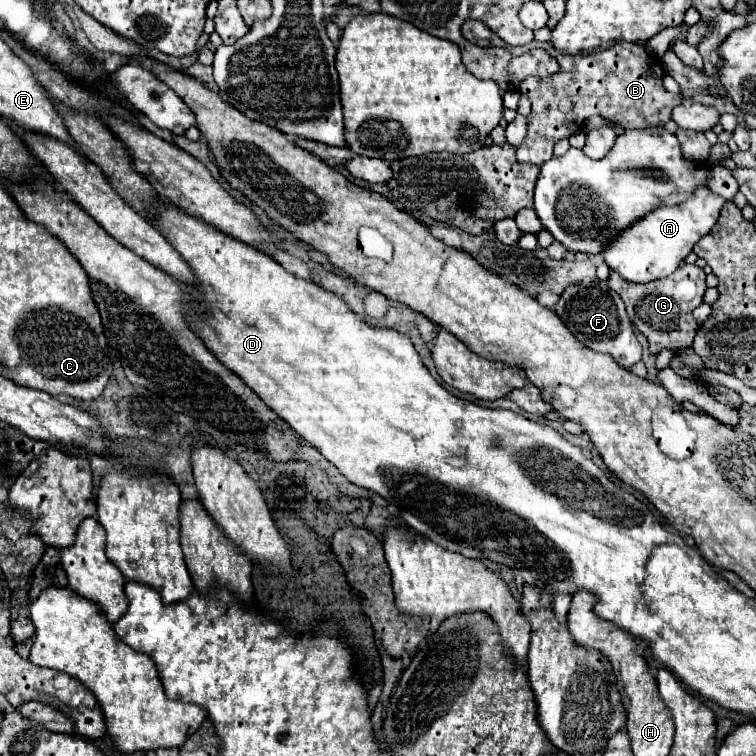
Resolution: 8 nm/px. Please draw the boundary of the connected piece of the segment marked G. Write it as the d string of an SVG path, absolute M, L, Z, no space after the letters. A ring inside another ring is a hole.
M682 264L674 274L664 280L648 282L648 284L632 284L624 280L620 274L610 272L608 286L620 294L626 304L626 312L632 324L648 338L650 352L658 354L662 348L678 350L692 346L698 324L692 320L692 308L702 304L702 294L706 290L706 274L696 264Z

